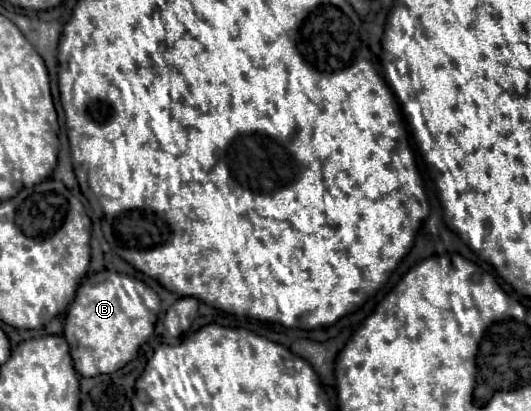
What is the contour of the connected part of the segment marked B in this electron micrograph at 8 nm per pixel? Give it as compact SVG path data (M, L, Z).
M110 270L88 276L78 288L72 306L68 308L64 328L64 336L70 344L70 354L78 374L96 376L124 368L154 332L159 309L158 295L136 278Z

